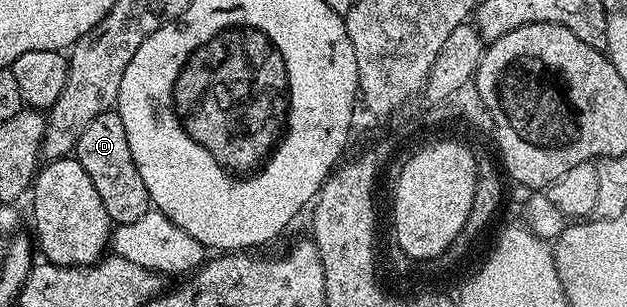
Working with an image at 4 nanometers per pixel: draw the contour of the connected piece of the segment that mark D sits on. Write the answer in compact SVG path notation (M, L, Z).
M116 111L99 114L87 125L79 137L75 158L83 170L87 170L87 178L91 178L95 190L99 190L99 198L103 198L103 206L114 225L135 222L151 210L147 186L143 186L143 178L139 178L135 158L131 158L131 146L127 146L127 130L123 130Z

